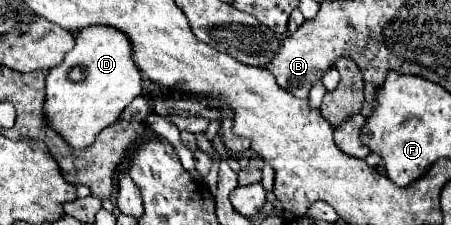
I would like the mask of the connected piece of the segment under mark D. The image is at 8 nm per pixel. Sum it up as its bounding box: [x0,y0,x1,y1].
[44,26,142,148]

